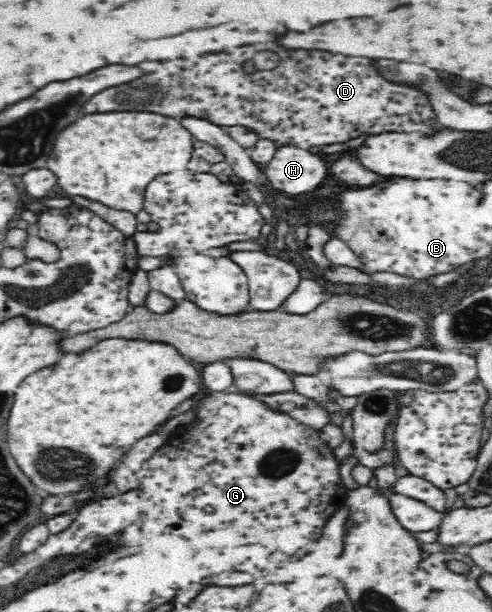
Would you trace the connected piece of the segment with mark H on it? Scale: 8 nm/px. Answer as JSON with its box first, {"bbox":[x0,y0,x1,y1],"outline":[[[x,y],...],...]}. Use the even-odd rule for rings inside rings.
{"bbox":[264,147,326,195],"outline":[[[278,147],[274,159],[264,167],[272,185],[292,195],[314,193],[326,177],[326,163],[311,149]]]}

